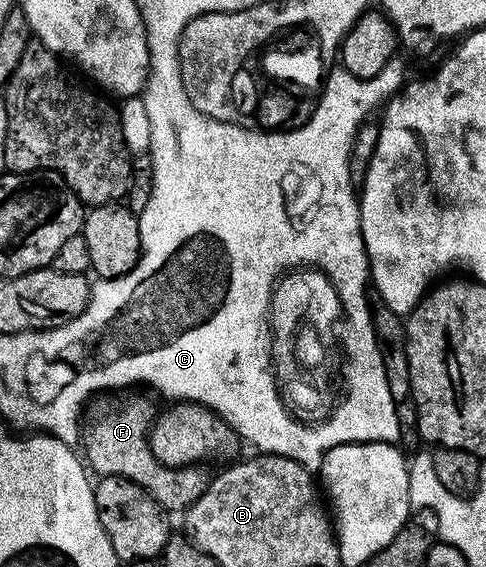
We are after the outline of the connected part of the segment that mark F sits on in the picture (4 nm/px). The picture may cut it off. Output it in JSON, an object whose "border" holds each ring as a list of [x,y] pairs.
{"border":[[[101,393],[89,400],[83,411],[84,462],[90,468],[93,466],[97,470],[96,474],[98,476],[114,475],[115,477],[123,477],[127,481],[135,481],[135,485],[139,485],[147,493],[151,493],[151,497],[155,497],[155,501],[166,512],[177,511],[177,513],[184,513],[190,505],[195,501],[199,501],[199,497],[203,497],[203,493],[209,488],[210,472],[205,472],[206,468],[201,465],[164,467],[157,460],[155,453],[151,453],[149,429],[153,426],[153,420],[159,414],[159,407],[156,407],[147,396],[133,394],[137,393]]]}

